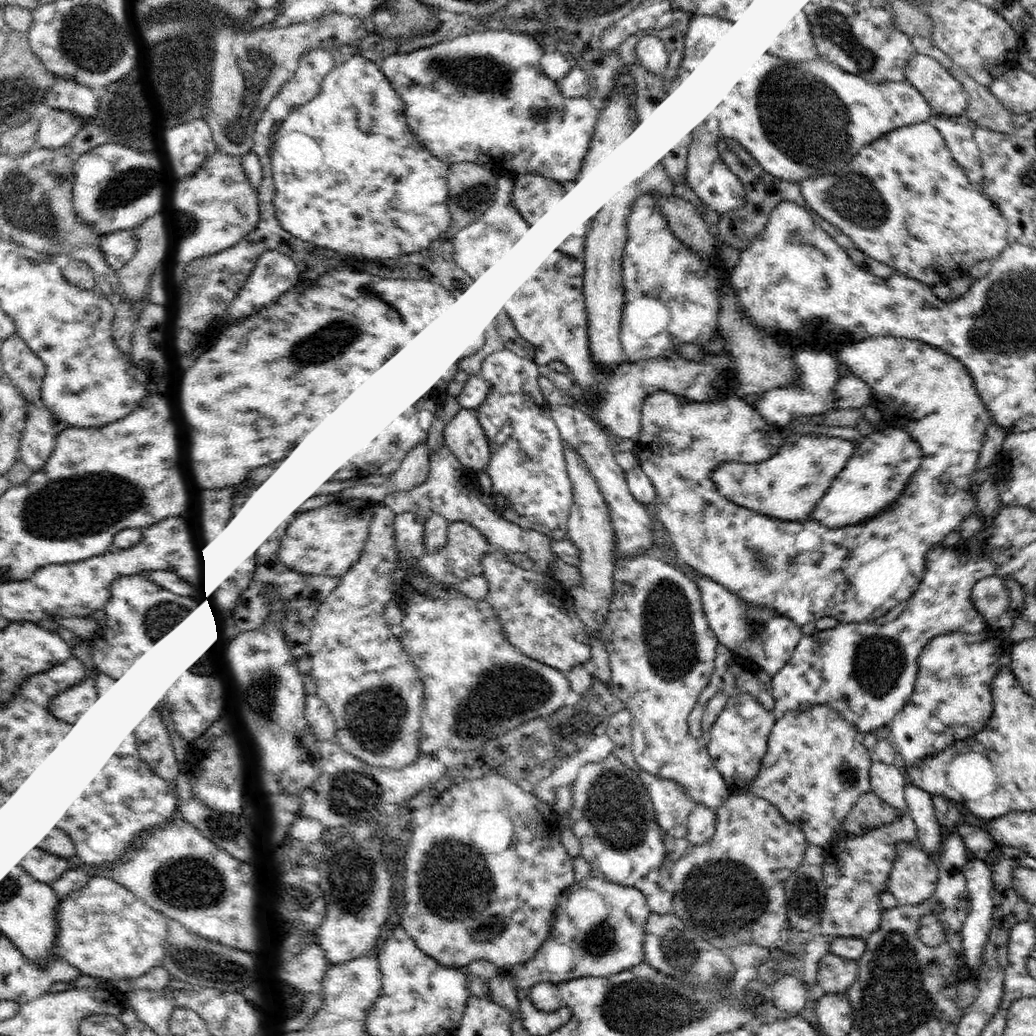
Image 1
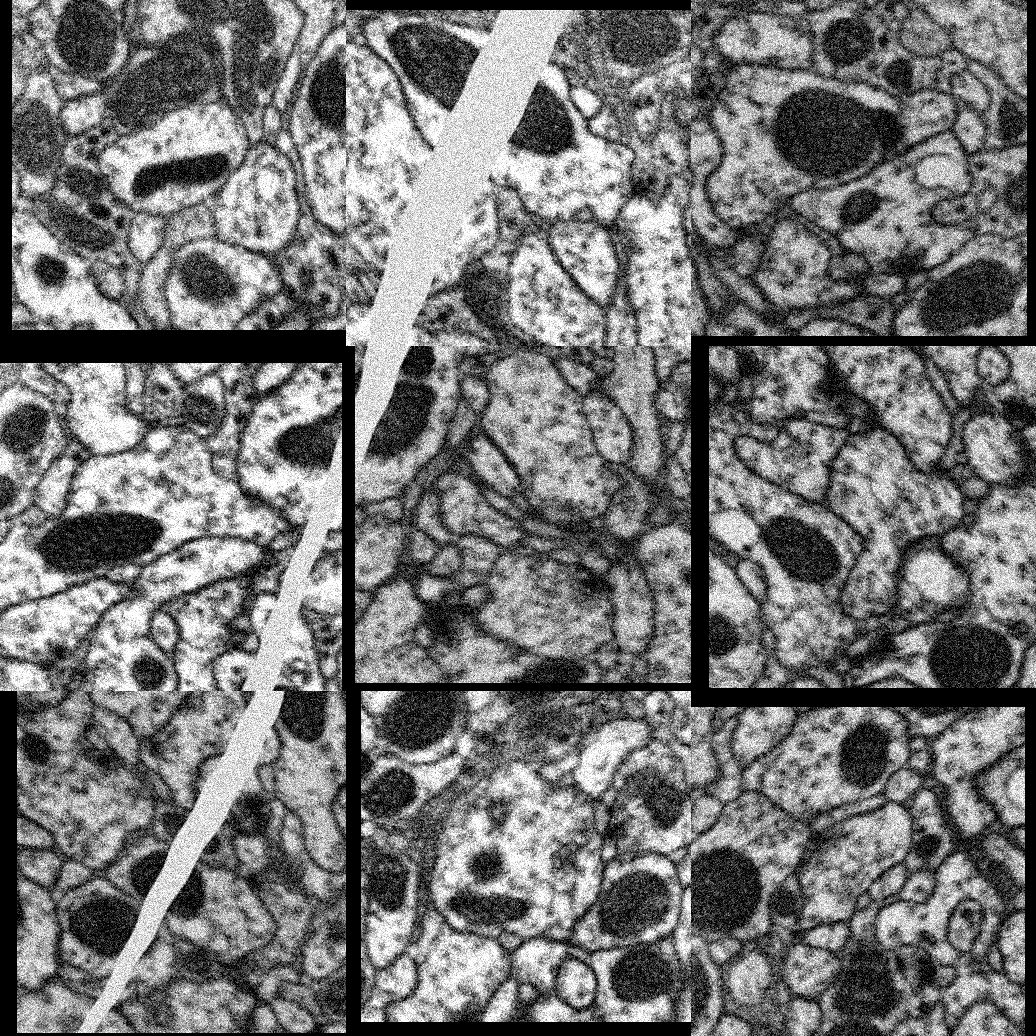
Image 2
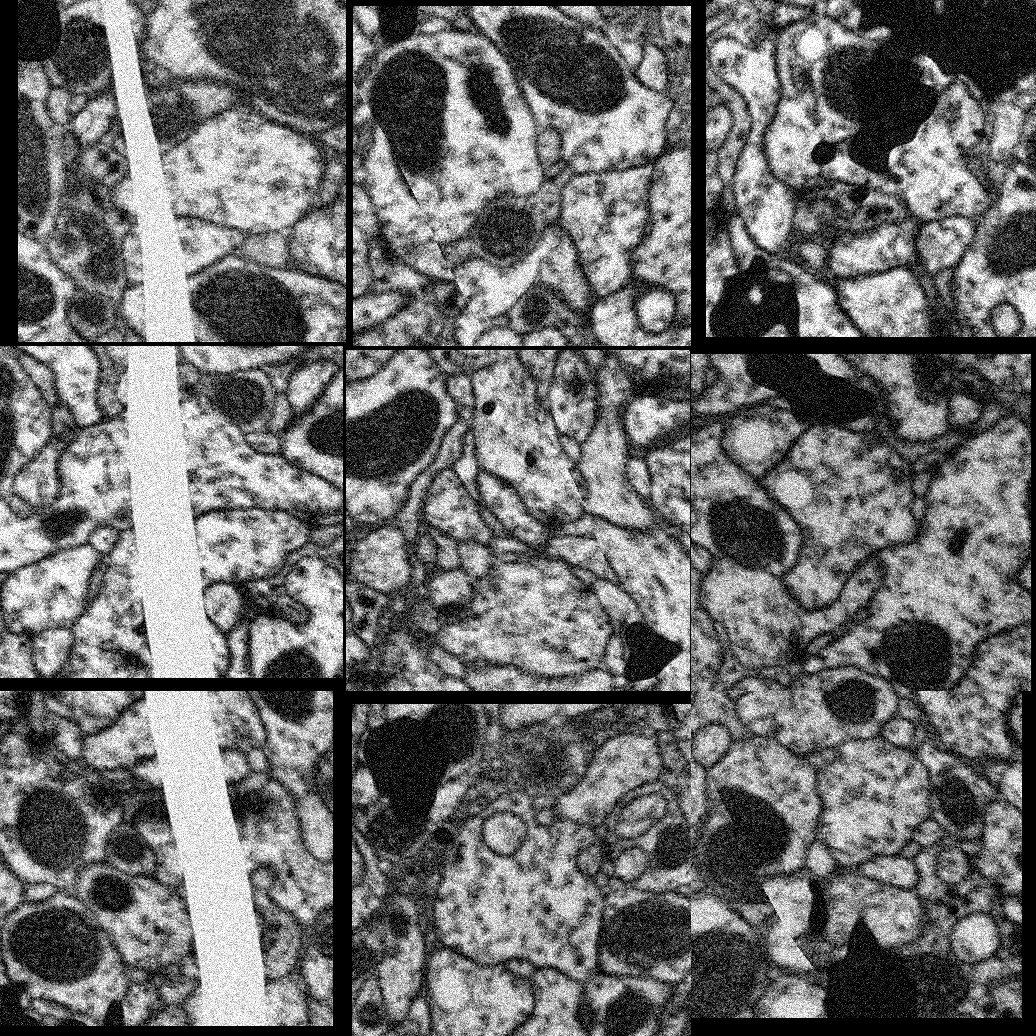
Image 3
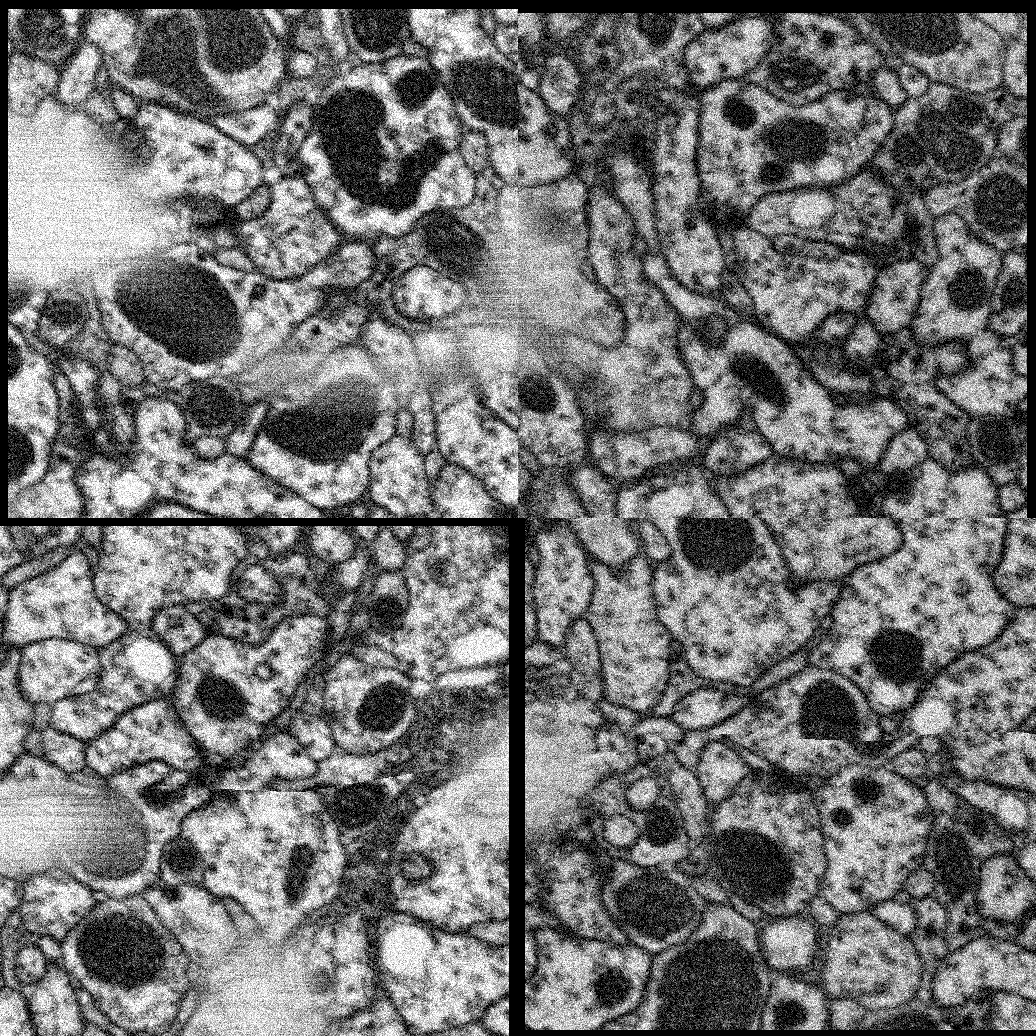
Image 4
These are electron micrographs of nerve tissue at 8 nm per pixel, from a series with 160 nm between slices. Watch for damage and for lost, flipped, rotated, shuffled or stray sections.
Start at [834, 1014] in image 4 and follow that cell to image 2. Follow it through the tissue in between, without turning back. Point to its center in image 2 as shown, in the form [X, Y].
[803, 1017]

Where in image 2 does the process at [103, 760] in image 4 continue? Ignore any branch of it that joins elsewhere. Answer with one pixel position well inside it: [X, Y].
[216, 719]

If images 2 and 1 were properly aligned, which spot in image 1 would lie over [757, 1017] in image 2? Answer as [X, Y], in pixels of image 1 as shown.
[781, 1023]

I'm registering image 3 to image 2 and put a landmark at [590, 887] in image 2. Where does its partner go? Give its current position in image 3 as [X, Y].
[589, 918]

